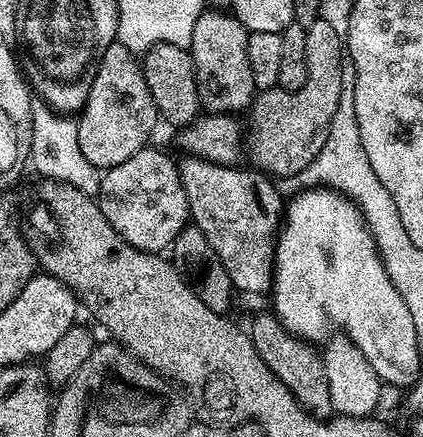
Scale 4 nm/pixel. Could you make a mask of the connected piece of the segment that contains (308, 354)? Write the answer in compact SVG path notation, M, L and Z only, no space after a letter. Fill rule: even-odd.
M267 313L258 315L253 320L252 326L250 325L252 343L258 356L262 356L266 368L270 368L270 372L274 372L274 376L278 376L278 380L282 380L286 388L290 388L290 392L300 401L305 410L318 418L329 417L333 409L330 404L330 384L326 381L323 353L313 343L297 338L295 334L288 331L275 313Z

